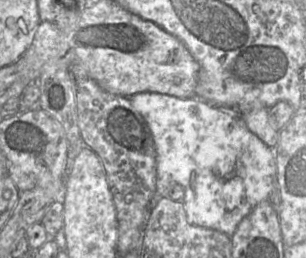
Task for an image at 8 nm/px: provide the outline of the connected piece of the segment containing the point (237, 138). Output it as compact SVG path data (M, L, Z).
M151 92L137 93L128 98L146 121L156 148L156 190L149 203L149 211L160 199L167 198L168 187L177 183L184 188L182 203L189 224L214 229L232 237L239 223L256 205L268 199L276 185L274 149L247 128L237 111L228 107L217 106L198 97L178 98Z

